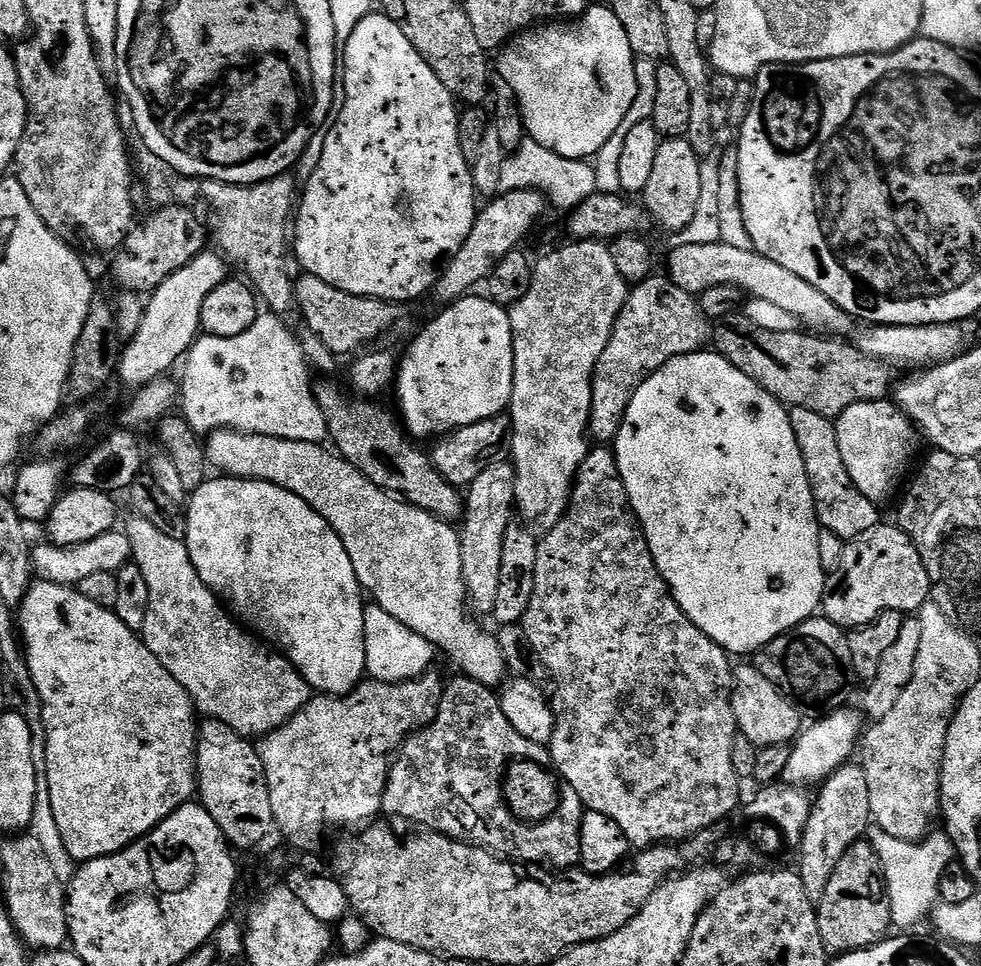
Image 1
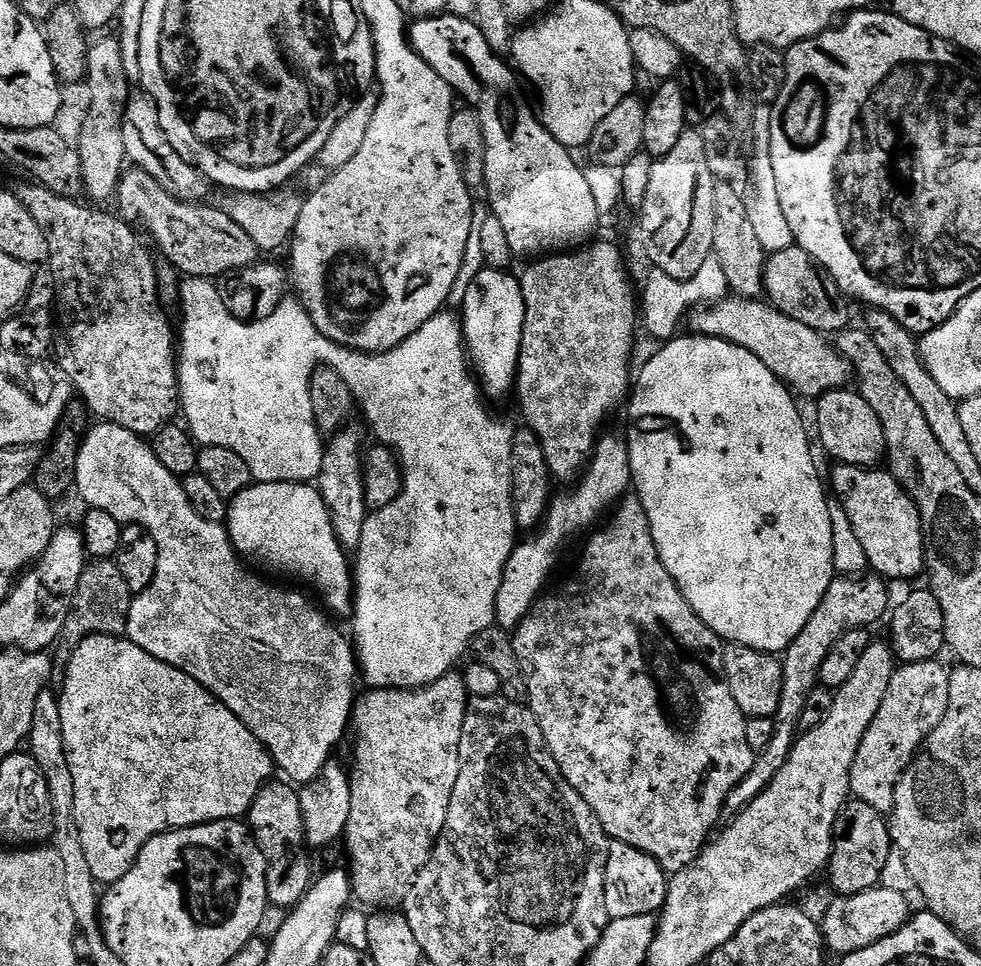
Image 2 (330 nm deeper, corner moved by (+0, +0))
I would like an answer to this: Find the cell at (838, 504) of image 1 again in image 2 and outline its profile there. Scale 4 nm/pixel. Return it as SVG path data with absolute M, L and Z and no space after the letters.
M836 464L833 467L832 472L832 484L830 480L830 488L834 493L836 491L836 496L838 499L839 507L842 507L846 510L846 514L850 518L850 522L854 526L854 534L858 534L858 542L862 542L862 548L864 550L864 557L866 559L867 567L869 568L875 575L883 578L885 581L893 582L892 580L912 580L915 576L923 577L926 572L926 549L924 547L924 523L922 522L922 518L920 517L920 508L915 502L912 500L912 495L907 492L902 485L900 485L897 480L894 479L892 473L887 470L881 470L879 467L873 466L870 468L859 468L858 466L850 466L849 464Z

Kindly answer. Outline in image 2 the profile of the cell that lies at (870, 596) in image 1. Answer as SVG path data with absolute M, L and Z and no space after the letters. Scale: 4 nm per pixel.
M844 574L833 580L830 590L826 590L826 598L822 598L822 602L818 606L818 610L814 610L810 622L806 622L806 626L802 626L802 634L798 634L798 638L794 638L794 642L788 647L787 652L783 653L782 702L778 702L778 710L774 717L776 721L774 738L771 740L770 746L766 746L766 750L757 753L755 764L746 778L727 795L724 803L724 812L727 817L734 818L754 798L758 798L762 790L777 777L778 771L782 770L782 766L786 764L786 758L796 745L798 733L801 731L799 719L806 707L807 698L818 686L820 667L826 662L826 656L830 654L834 642L838 642L838 638L842 638L842 634L855 628L871 629L872 624L878 623L883 616L885 619L889 615L889 585L875 574L867 575L857 575L853 578L851 575Z

